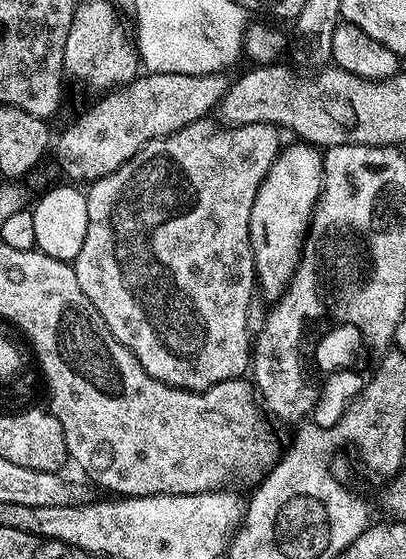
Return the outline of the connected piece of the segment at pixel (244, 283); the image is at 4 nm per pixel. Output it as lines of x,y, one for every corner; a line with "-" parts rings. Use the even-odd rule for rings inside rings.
210,117
197,119
192,125
176,133
145,143
129,161
120,165
120,169
108,173
103,179
93,180
89,184
90,191
85,192
88,205
88,233
84,233
84,245
78,256
72,260
76,281
80,281
84,297
88,297
92,305
96,305
112,337
116,337
120,345
128,348
136,357
136,361
140,361
142,368
156,381
185,391
207,391
217,383
245,376
251,366
252,339
247,330
247,312
249,299
256,293
254,250
250,244
252,205
256,201
256,193
268,169
272,169
280,150
280,142
278,143
280,131
273,123
217,127
212,120

